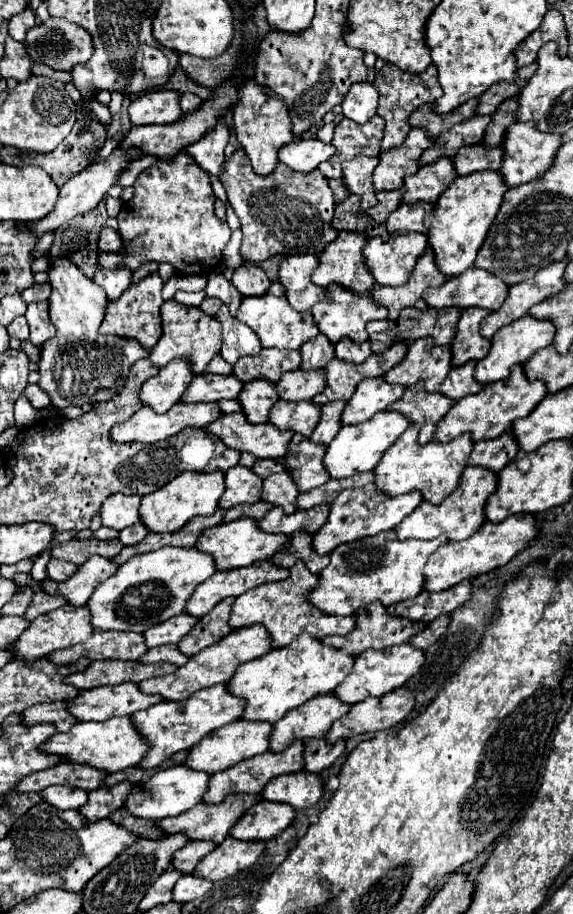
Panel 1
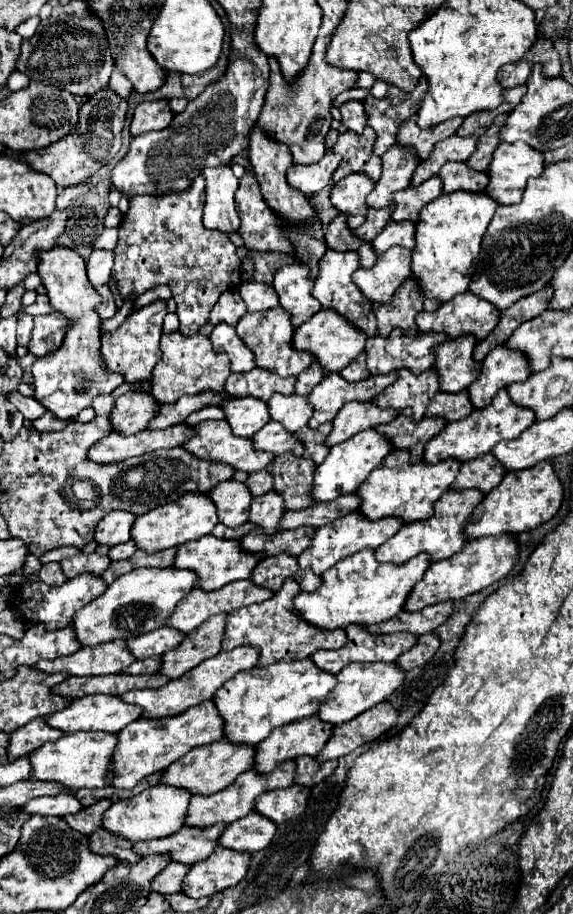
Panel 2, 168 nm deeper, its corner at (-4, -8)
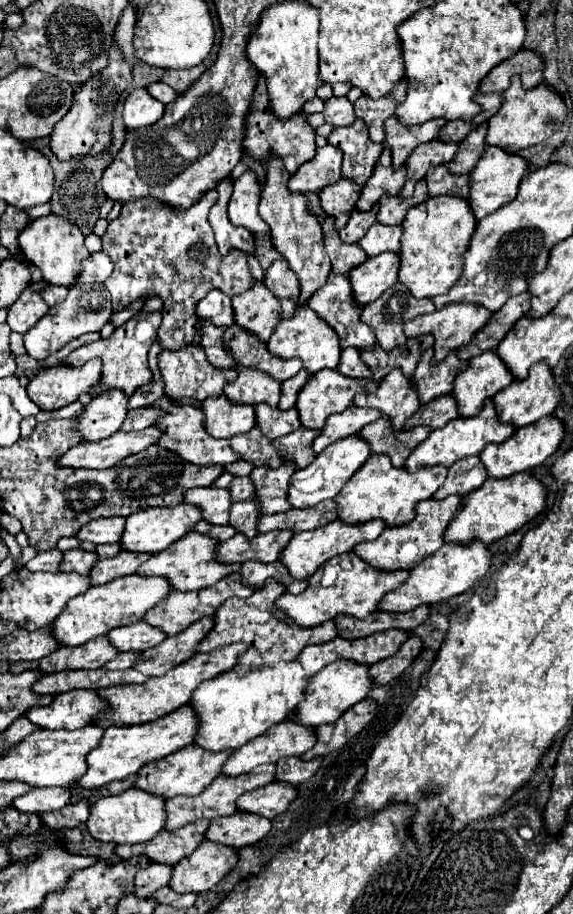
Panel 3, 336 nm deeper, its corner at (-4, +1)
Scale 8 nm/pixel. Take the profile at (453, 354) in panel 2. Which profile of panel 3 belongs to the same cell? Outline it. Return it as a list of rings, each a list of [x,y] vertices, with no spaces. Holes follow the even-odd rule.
[[[426,349],[418,363],[418,369],[414,373],[414,383],[418,387],[422,405],[426,405],[428,401],[432,401],[440,395],[452,393],[454,379],[466,365],[464,361],[460,361],[456,357],[456,353],[450,353],[440,363],[432,363],[432,357],[434,357],[434,349]]]

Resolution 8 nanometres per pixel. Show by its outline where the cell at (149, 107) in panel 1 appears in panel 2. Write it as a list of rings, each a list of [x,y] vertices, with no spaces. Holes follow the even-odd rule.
[[[154,100],[154,102],[140,102],[134,110],[130,134],[140,136],[150,130],[164,130],[172,122],[174,114],[168,108],[166,100]]]

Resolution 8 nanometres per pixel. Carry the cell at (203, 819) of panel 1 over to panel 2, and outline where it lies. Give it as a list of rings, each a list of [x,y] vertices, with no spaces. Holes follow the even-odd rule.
[[[212,824],[206,828],[188,828],[184,826],[176,834],[170,834],[168,838],[158,838],[154,842],[136,842],[132,850],[138,856],[148,854],[168,854],[174,862],[180,864],[196,864],[218,846],[218,838],[226,824]]]

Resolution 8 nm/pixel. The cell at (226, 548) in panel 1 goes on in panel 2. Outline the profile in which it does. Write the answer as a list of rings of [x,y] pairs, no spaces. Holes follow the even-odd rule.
[[[212,534],[196,540],[196,542],[186,542],[184,546],[178,546],[176,550],[176,560],[174,560],[174,568],[182,568],[182,570],[192,570],[198,580],[196,580],[196,588],[204,590],[204,592],[212,592],[222,588],[224,584],[230,584],[234,580],[244,580],[250,578],[254,566],[258,564],[256,554],[244,554],[244,550],[240,550],[240,542],[236,540],[220,540],[214,538]]]

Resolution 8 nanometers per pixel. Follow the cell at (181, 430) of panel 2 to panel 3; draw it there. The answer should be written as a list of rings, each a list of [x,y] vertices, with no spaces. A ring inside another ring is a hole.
[[[152,425],[144,431],[118,431],[108,439],[100,441],[84,441],[72,449],[68,449],[60,457],[62,467],[88,467],[88,469],[106,469],[120,463],[124,457],[134,455],[150,445],[154,445],[162,437],[162,431]]]

